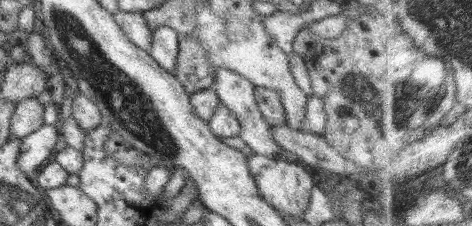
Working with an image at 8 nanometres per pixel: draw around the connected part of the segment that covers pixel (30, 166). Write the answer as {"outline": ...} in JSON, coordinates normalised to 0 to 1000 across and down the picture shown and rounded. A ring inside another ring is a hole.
{"outline":[[[91,544],[83,571],[42,619],[36,730],[53,765],[53,783],[70,810],[70,827],[81,836],[85,819],[78,810],[78,779],[95,712],[104,708],[121,624],[127,619],[125,566],[125,553],[108,558]]]}

